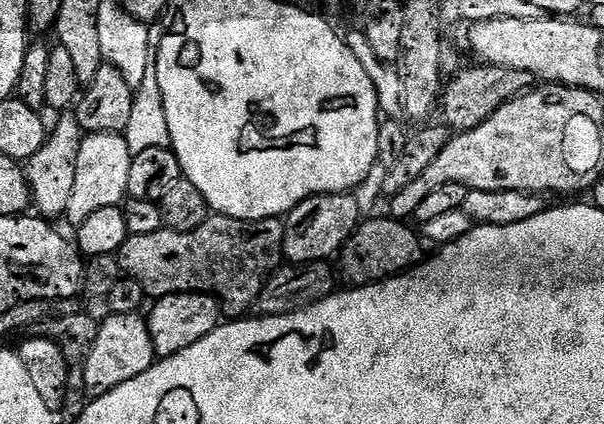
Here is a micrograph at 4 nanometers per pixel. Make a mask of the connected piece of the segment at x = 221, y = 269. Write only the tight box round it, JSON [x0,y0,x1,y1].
[118,215,284,319]

